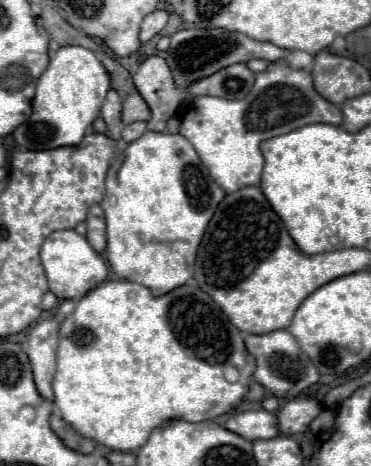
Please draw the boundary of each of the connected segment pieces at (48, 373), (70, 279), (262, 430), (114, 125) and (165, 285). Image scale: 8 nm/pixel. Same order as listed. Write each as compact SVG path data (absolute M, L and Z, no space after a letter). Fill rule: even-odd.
M55 317L41 319L27 335L27 355L33 367L37 391L45 399L53 399L51 381L55 375L55 355L59 343L59 321Z
M65 229L65 231L53 231L43 247L41 247L41 261L49 279L49 289L59 297L59 299L81 299L83 295L87 295L95 285L99 285L101 281L107 279L109 269L103 261L103 257L89 245L89 241L75 233L73 229Z
M265 409L259 411L245 411L245 413L235 413L229 417L225 427L249 441L255 439L271 439L279 435L279 425L277 425L277 415Z
M111 89L107 93L107 99L103 103L103 109L101 109L101 117L105 119L107 123L107 135L113 137L113 139L121 139L121 131L123 131L123 123L121 123L121 99L117 95L115 89Z
M147 131L119 153L119 161L111 167L109 177L115 179L117 185L105 185L107 193L101 207L107 221L107 259L111 269L121 279L133 279L135 283L153 287L153 295L165 295L165 291L187 283L193 277L191 267L195 265L197 247L205 227L225 197L225 191L209 179L209 171L201 163L193 145L183 135Z

